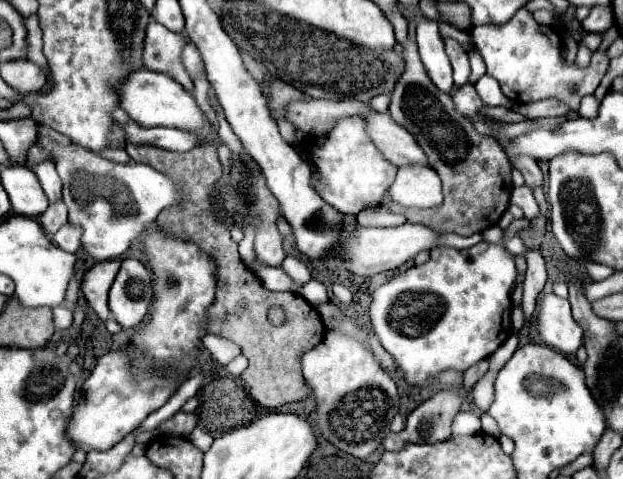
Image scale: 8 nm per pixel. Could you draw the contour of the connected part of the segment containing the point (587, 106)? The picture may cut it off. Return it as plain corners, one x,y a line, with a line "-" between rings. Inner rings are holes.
592,95
582,97
578,113
580,113
582,117
588,117
588,119
590,119
590,117
596,117
596,111
598,111
598,101
596,101

